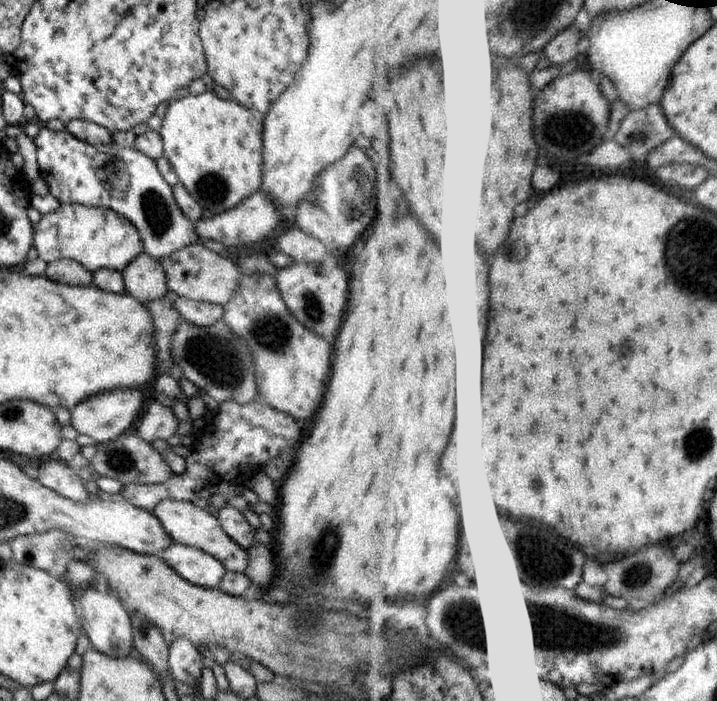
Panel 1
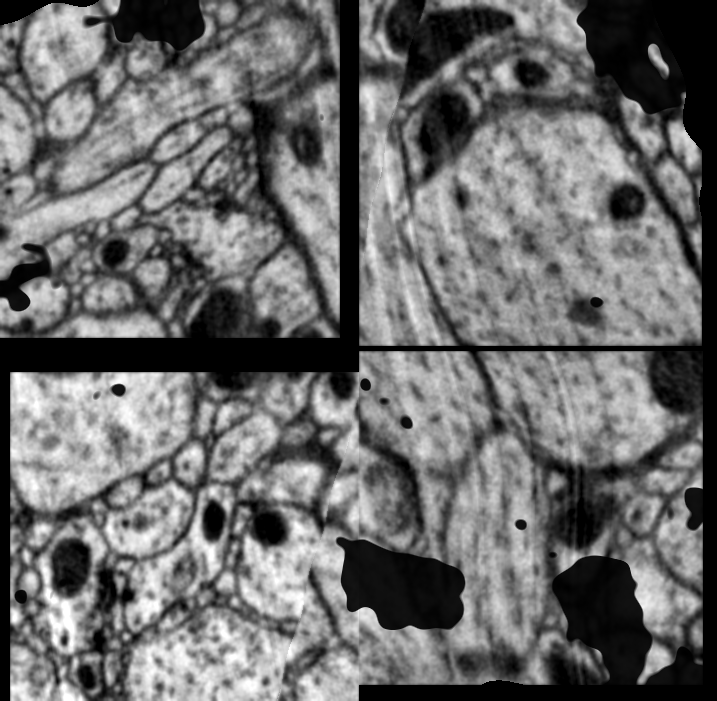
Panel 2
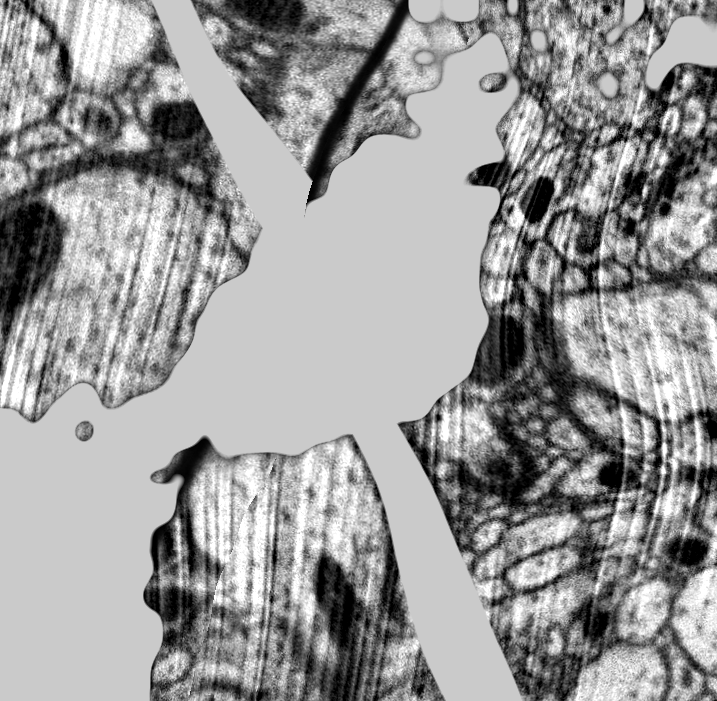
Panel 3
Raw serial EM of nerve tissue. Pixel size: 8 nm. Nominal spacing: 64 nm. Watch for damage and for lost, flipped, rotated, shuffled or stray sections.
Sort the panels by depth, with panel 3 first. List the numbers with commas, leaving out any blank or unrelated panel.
3, 1, 2

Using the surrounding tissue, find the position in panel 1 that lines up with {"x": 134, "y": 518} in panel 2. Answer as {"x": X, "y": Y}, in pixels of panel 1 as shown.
{"x": 69, "y": 244}

